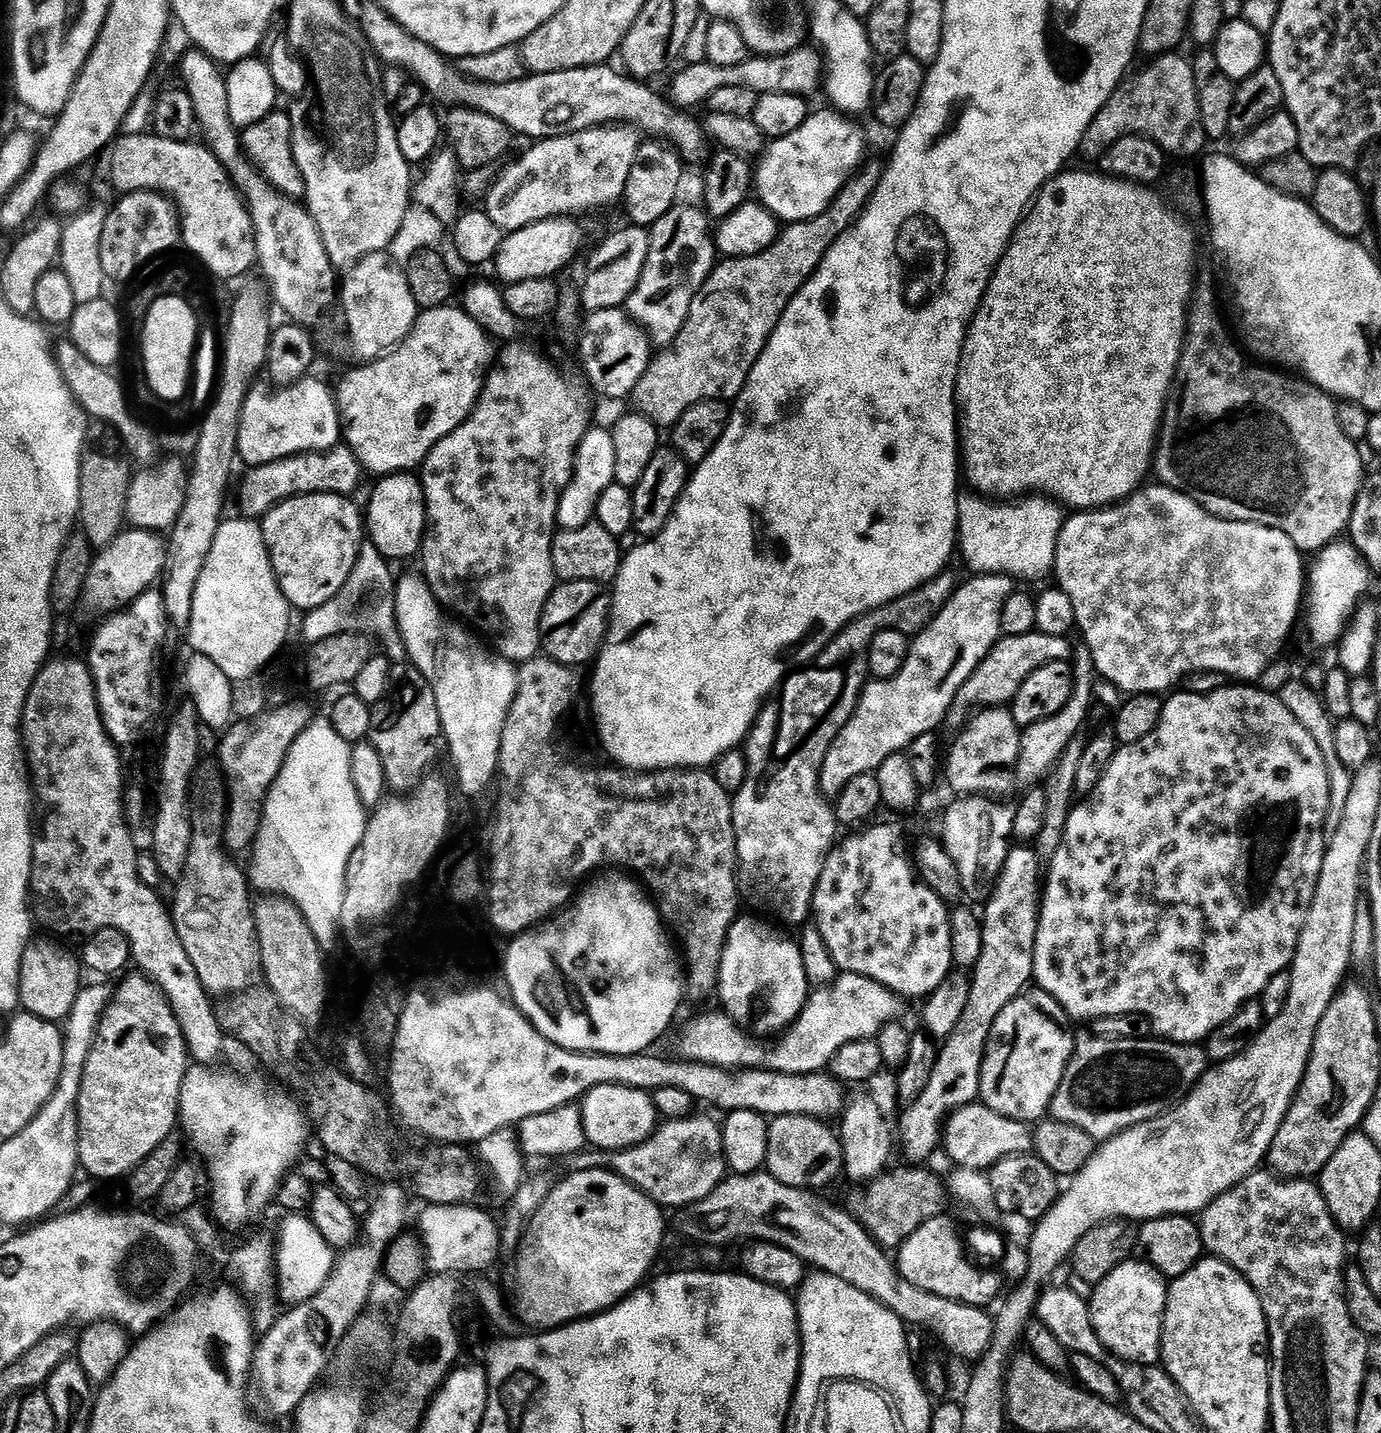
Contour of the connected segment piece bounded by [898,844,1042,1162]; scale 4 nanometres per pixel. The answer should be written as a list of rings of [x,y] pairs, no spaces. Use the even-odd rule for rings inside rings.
[[[1020,844],[1009,849],[991,900],[982,912],[984,950],[979,970],[971,981],[972,990],[961,1021],[943,1041],[933,1072],[915,1100],[907,1105],[898,1124],[898,1140],[904,1143],[909,1161],[924,1162],[942,1140],[942,1129],[953,1112],[980,1100],[980,1076],[988,1049],[988,1036],[1002,1010],[1015,996],[1033,983],[1034,946],[1042,905],[1042,863],[1033,847]],[[944,1045],[944,1046],[943,1046]]]

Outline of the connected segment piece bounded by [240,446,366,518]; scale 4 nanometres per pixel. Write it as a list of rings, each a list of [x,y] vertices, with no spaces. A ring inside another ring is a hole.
[[[337,446],[323,454],[307,452],[305,456],[294,456],[290,460],[258,464],[247,471],[240,492],[244,495],[243,515],[248,518],[267,517],[277,504],[296,496],[313,496],[321,492],[327,496],[351,497],[352,492],[359,490],[360,479],[366,476],[366,469],[359,457],[347,446]]]

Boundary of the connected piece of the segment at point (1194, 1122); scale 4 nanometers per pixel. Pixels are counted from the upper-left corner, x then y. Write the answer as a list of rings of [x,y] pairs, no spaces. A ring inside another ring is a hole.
[[[1308,932],[1308,936],[1302,934],[1300,941],[1296,947],[1296,957],[1292,959],[1292,967],[1290,975],[1292,985],[1290,986],[1290,998],[1286,1002],[1286,1006],[1282,1010],[1282,1014],[1271,1017],[1265,1023],[1263,1030],[1258,1034],[1255,1043],[1251,1044],[1242,1054],[1238,1054],[1229,1060],[1221,1060],[1215,1066],[1209,1067],[1208,1071],[1200,1077],[1195,1088],[1188,1093],[1185,1100],[1179,1101],[1176,1107],[1165,1112],[1162,1116],[1156,1116],[1152,1120],[1147,1120],[1141,1124],[1136,1124],[1133,1128],[1127,1128],[1124,1132],[1117,1132],[1104,1145],[1102,1143],[1095,1149],[1095,1152],[1089,1161],[1086,1162],[1083,1169],[1071,1177],[1072,1185],[1065,1187],[1061,1191],[1060,1196],[1056,1199],[1055,1206],[1043,1216],[1041,1220],[1035,1221],[1035,1228],[1030,1235],[1030,1239],[1026,1244],[1029,1258],[1029,1268],[1027,1279],[1033,1280],[1034,1283],[1040,1284],[1043,1280],[1048,1280],[1060,1267],[1065,1267],[1066,1261],[1071,1257],[1073,1250],[1076,1249],[1080,1240],[1087,1232],[1094,1230],[1099,1224],[1105,1224],[1108,1220],[1130,1220],[1133,1222],[1143,1222],[1153,1220],[1154,1218],[1162,1218],[1163,1216],[1190,1216],[1195,1217],[1197,1214],[1203,1213],[1204,1209],[1209,1208],[1222,1194],[1226,1194],[1234,1186],[1238,1186],[1238,1182],[1245,1180],[1252,1172],[1257,1171],[1265,1163],[1270,1146],[1274,1142],[1274,1138],[1278,1134],[1278,1130],[1282,1126],[1282,1122],[1288,1113],[1288,1107],[1292,1105],[1292,1099],[1296,1096],[1300,1083],[1304,1081],[1304,1075],[1308,1069],[1308,1060],[1312,1057],[1312,1047],[1314,1046],[1314,1038],[1318,1026],[1322,1022],[1322,1018],[1326,1014],[1326,1010],[1330,1006],[1330,1002],[1336,993],[1340,991],[1345,983],[1346,977],[1350,970],[1344,967],[1344,948],[1340,948],[1340,952],[1336,952],[1336,948],[1312,948],[1312,940],[1316,940],[1316,936],[1312,936],[1312,932]]]

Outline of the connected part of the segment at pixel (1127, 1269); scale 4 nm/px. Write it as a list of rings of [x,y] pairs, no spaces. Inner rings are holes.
[[[1129,1258],[1118,1266],[1118,1270],[1114,1270],[1114,1274],[1110,1274],[1103,1282],[1091,1289],[1092,1329],[1095,1330],[1101,1344],[1115,1359],[1127,1360],[1130,1364],[1156,1364],[1161,1359],[1160,1339],[1164,1329],[1168,1286],[1169,1281],[1160,1275],[1157,1268],[1151,1268],[1143,1259]]]

